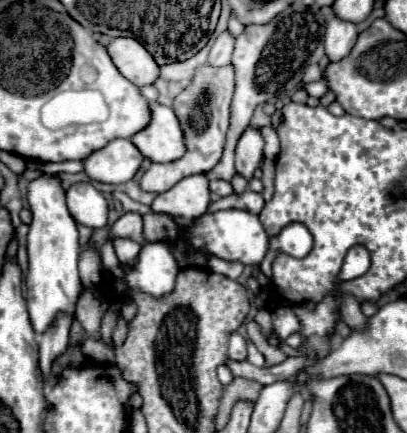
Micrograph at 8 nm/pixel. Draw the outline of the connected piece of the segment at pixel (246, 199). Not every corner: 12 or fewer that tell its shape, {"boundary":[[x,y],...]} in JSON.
{"boundary":[[247,189],[243,195],[223,197],[207,207],[221,209],[245,209],[259,215],[265,201],[261,193]]}

